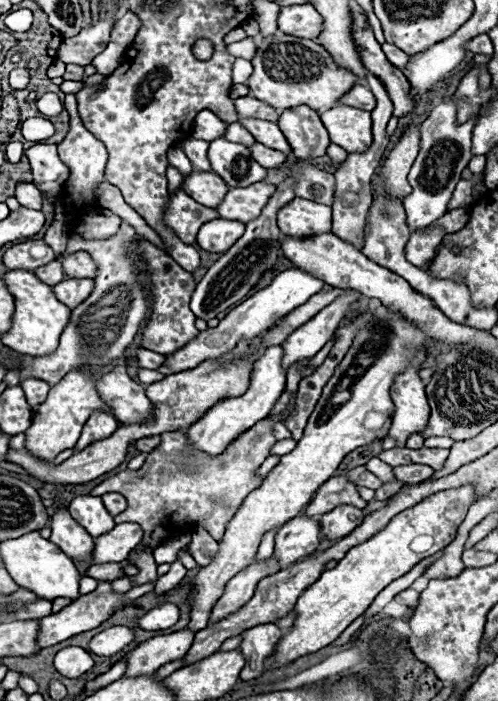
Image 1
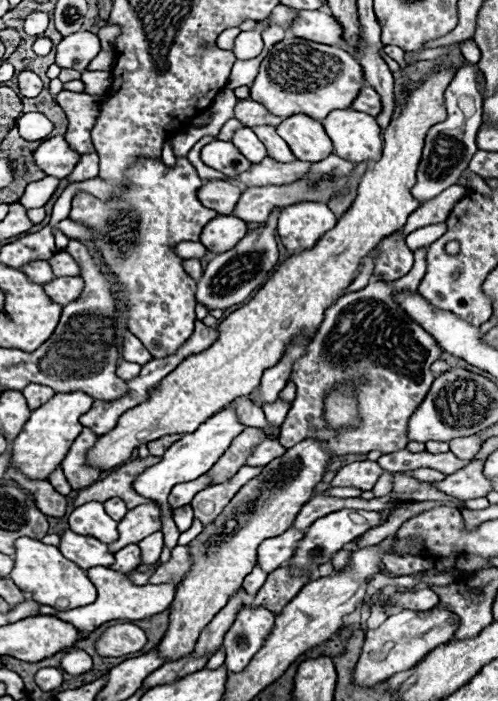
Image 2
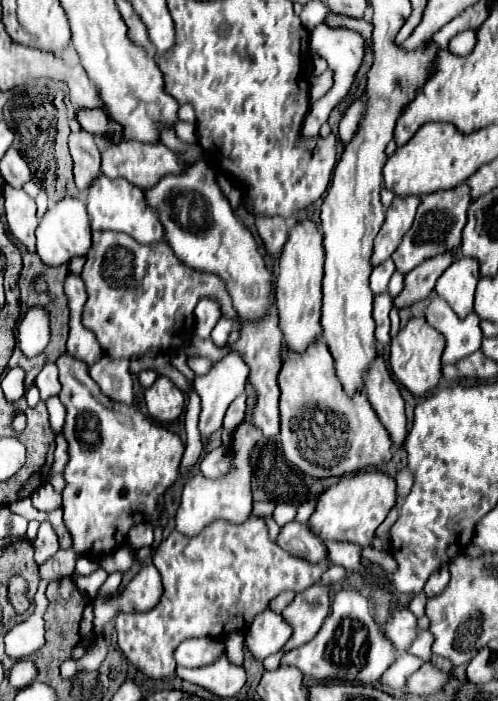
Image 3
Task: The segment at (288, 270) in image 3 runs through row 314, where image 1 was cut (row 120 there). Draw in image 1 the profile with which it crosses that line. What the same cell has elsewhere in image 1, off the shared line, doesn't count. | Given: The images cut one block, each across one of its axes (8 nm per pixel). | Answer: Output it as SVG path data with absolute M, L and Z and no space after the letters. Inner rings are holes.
M308 106L288 108L280 114L278 126L290 142L296 158L318 158L326 154L330 140L316 110Z

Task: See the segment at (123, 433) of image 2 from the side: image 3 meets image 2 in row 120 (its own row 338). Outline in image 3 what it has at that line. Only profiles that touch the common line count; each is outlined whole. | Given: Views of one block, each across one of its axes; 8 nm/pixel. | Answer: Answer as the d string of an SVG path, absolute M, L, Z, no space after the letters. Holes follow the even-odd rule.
M410 318L406 326L400 328L400 332L390 340L390 356L388 364L392 374L410 390L414 396L424 396L428 390L432 390L440 376L442 376L442 366L440 366L440 334L428 326L424 318Z

